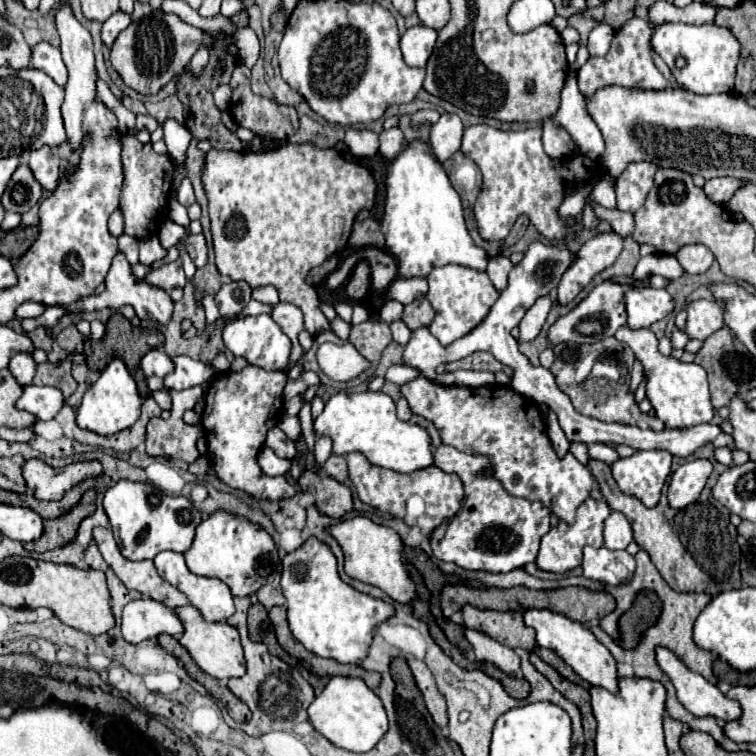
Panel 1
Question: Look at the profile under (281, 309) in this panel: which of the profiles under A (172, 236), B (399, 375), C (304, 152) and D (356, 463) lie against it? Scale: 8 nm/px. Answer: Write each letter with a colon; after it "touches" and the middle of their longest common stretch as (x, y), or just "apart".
A: apart
B: apart
C: touches (298, 307)
D: apart

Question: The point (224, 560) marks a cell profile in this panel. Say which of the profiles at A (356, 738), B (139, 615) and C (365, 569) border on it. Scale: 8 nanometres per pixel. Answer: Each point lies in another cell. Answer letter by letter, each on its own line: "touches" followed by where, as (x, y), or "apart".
A: apart
B: apart
C: apart

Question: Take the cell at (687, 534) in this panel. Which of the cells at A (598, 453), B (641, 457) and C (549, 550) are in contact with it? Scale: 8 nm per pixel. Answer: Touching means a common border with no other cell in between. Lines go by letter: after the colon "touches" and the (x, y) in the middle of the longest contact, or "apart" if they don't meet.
A: touches (600, 460)
B: touches (630, 494)
C: touches (607, 503)

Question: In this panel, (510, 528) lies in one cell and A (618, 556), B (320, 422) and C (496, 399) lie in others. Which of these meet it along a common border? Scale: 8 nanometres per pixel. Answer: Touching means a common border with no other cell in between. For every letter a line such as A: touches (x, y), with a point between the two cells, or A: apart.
A: apart
B: touches (432, 456)
C: touches (496, 478)

